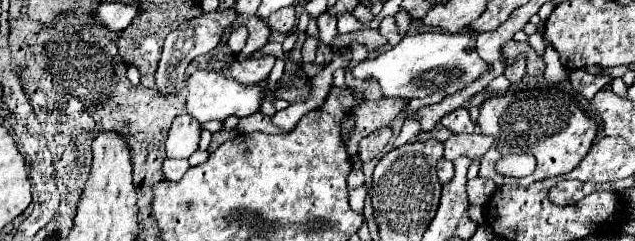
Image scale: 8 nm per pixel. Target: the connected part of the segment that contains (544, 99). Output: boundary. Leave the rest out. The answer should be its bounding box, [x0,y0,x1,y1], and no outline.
[477,88,599,186]

